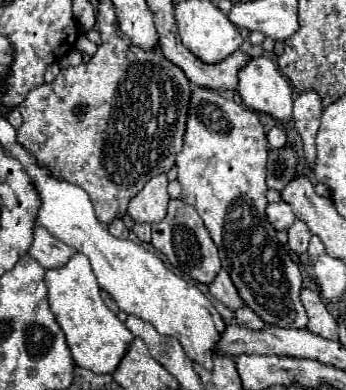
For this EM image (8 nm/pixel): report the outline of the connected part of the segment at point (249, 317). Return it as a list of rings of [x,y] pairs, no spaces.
[[[247,305],[235,311],[235,323],[241,325],[241,327],[247,327],[247,329],[265,329],[265,327],[267,327],[267,325],[261,321],[261,317],[255,315]]]

